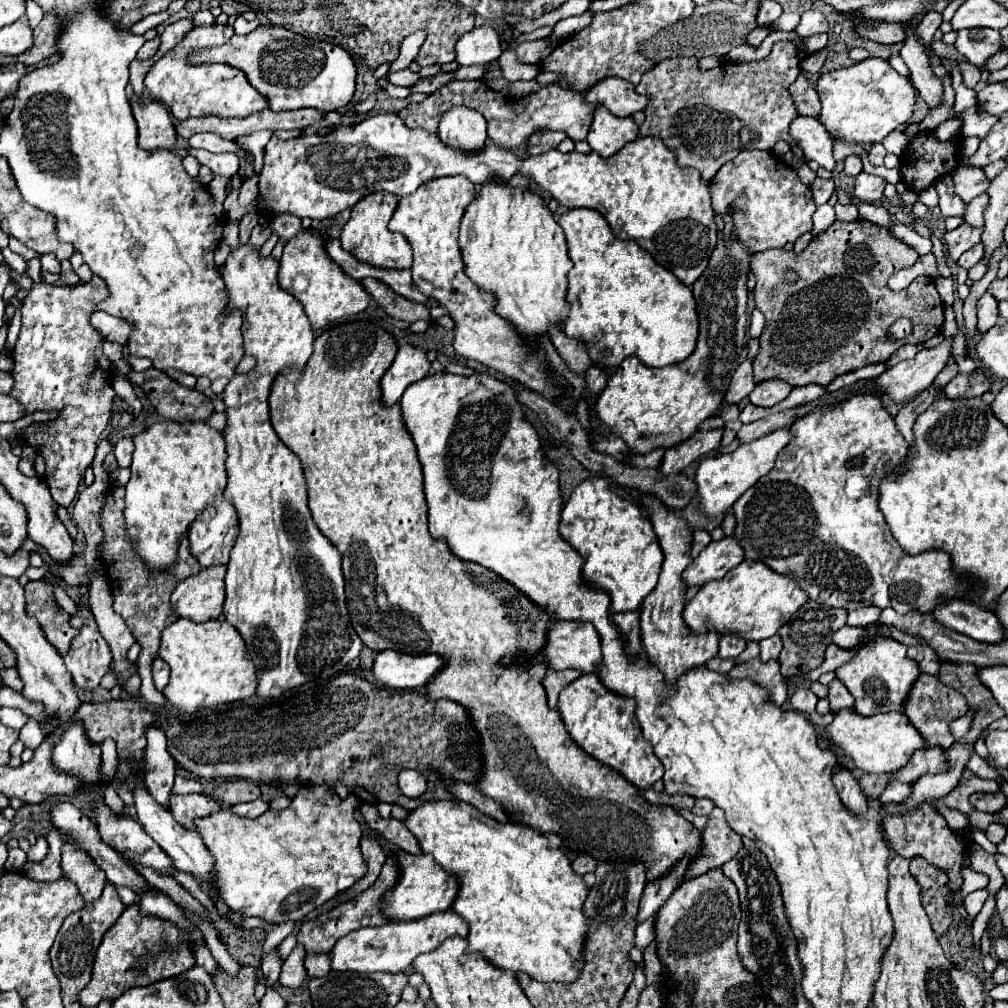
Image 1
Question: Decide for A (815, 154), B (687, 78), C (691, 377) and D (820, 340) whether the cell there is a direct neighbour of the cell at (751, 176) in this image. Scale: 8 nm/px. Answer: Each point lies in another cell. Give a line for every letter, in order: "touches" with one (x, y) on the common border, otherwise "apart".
A: apart
B: touches (735, 157)
C: touches (741, 243)
D: touches (767, 249)

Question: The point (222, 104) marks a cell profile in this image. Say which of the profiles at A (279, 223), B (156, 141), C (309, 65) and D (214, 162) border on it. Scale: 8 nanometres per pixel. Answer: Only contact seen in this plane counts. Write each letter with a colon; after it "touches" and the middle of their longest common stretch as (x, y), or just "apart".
A: apart
B: touches (161, 104)
C: touches (230, 65)
D: apart

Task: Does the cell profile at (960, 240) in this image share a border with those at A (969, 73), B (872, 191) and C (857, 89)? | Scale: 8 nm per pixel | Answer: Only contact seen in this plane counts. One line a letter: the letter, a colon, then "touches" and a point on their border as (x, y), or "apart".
A: apart
B: apart
C: apart

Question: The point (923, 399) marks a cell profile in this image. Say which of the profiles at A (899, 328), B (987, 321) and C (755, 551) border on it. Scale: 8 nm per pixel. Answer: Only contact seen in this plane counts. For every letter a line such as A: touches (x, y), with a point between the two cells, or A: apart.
A: apart
B: apart
C: touches (900, 433)

